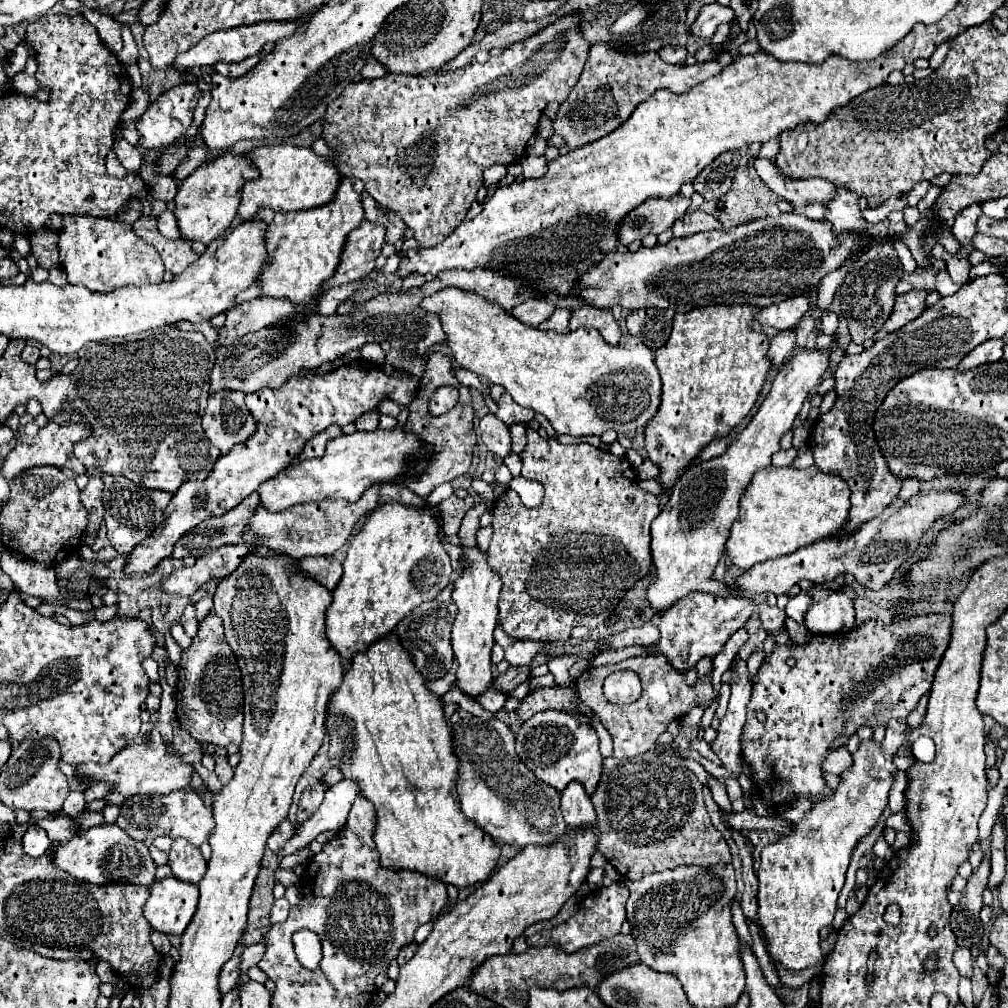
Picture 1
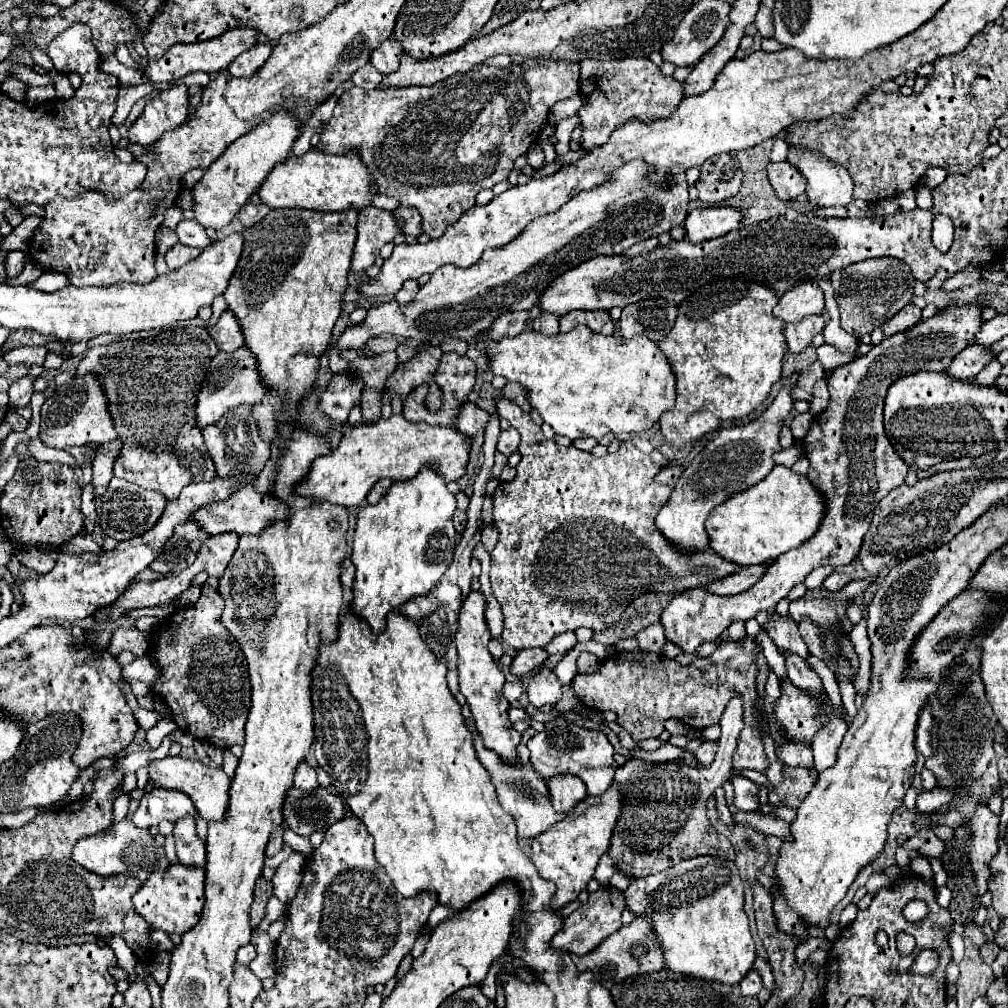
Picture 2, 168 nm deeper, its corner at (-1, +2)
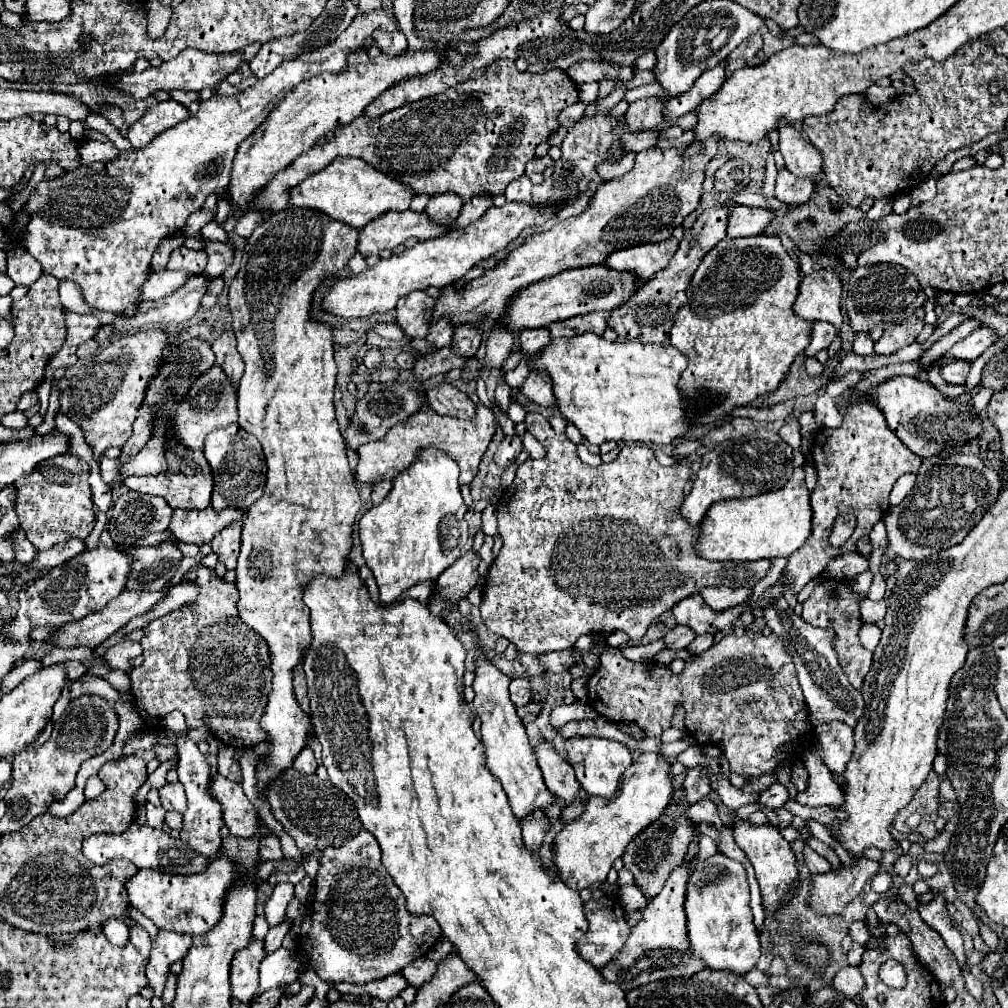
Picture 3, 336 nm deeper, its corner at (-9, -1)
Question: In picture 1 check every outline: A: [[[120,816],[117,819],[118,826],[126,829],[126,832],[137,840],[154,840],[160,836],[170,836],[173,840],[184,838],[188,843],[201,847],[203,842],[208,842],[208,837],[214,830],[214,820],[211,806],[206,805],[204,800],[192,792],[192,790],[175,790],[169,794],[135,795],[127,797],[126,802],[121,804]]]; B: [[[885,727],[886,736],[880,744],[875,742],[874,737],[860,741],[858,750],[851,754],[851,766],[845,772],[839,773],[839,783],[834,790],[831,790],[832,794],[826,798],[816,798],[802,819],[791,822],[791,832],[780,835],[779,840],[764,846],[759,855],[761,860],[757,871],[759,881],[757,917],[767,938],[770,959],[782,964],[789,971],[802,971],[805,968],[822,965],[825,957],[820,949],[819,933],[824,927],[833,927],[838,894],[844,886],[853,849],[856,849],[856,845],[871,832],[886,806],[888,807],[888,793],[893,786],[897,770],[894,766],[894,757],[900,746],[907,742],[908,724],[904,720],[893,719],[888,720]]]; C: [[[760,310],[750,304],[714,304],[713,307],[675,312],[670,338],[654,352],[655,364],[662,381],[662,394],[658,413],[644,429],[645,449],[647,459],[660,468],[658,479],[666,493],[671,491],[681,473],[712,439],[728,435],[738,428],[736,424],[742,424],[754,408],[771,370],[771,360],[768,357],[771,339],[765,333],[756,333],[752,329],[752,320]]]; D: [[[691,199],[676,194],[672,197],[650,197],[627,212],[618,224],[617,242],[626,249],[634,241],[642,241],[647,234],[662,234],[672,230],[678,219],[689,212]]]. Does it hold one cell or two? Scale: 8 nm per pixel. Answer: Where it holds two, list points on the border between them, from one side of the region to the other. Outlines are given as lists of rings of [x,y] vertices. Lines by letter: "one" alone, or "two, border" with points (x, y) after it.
A: one
B: one
C: one
D: one

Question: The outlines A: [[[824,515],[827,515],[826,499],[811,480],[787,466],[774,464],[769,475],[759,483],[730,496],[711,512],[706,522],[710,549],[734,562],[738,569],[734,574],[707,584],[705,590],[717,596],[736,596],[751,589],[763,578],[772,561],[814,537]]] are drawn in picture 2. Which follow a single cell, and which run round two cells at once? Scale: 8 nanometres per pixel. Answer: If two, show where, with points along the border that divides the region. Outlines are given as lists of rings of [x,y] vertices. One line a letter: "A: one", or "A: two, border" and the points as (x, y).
A: two, border (770, 562), (762, 561), (757, 564), (738, 567)

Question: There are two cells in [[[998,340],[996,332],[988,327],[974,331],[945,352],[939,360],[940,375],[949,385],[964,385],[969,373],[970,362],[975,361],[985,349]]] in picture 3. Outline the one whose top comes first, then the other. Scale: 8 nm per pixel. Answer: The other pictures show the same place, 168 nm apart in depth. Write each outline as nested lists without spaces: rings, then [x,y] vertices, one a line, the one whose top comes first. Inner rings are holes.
[[[976,328],[968,337],[950,346],[945,355],[940,358],[939,365],[946,364],[953,359],[967,362],[975,361],[985,349],[991,347],[997,340],[998,335],[990,328]]]
[[[953,359],[940,366],[940,375],[949,385],[964,385],[970,362]]]

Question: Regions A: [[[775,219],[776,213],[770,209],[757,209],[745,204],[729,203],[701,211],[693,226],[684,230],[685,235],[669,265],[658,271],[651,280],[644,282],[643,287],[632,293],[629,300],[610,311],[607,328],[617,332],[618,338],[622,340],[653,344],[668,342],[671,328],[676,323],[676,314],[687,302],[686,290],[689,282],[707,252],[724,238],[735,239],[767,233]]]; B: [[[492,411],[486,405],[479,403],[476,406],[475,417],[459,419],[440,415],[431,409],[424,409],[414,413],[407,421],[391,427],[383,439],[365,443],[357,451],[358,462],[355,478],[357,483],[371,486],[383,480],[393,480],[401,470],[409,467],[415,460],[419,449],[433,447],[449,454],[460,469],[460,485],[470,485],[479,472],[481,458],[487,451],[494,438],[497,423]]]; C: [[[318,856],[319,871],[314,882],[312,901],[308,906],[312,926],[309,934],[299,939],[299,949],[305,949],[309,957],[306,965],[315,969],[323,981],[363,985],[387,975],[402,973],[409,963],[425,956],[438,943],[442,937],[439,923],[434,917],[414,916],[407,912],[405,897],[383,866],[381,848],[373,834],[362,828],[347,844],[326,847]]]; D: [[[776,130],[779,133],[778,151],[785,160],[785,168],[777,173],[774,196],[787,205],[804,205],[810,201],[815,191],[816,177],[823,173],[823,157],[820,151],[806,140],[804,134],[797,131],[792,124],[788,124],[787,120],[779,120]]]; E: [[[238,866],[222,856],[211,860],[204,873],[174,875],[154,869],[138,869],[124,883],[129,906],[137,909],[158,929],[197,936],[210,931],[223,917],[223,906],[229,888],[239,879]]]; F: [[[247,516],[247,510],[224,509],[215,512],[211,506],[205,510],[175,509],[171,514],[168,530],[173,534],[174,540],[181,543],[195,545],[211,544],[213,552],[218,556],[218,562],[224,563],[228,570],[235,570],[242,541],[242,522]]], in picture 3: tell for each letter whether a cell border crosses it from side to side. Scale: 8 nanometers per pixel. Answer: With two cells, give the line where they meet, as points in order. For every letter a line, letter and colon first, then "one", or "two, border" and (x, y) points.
A: two, border (729, 204), (730, 214), (727, 218), (726, 237)
B: one
C: one
D: two, border (785, 168), (796, 176), (808, 177), (815, 182)
E: one
F: two, border (240, 523), (232, 520), (210, 542)

